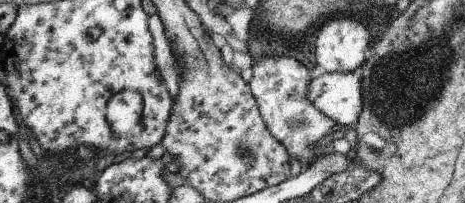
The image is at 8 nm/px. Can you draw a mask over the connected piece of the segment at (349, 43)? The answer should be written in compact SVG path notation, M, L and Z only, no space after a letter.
M327 21L313 38L315 62L329 74L353 72L365 61L363 50L369 38L367 29L357 21Z

